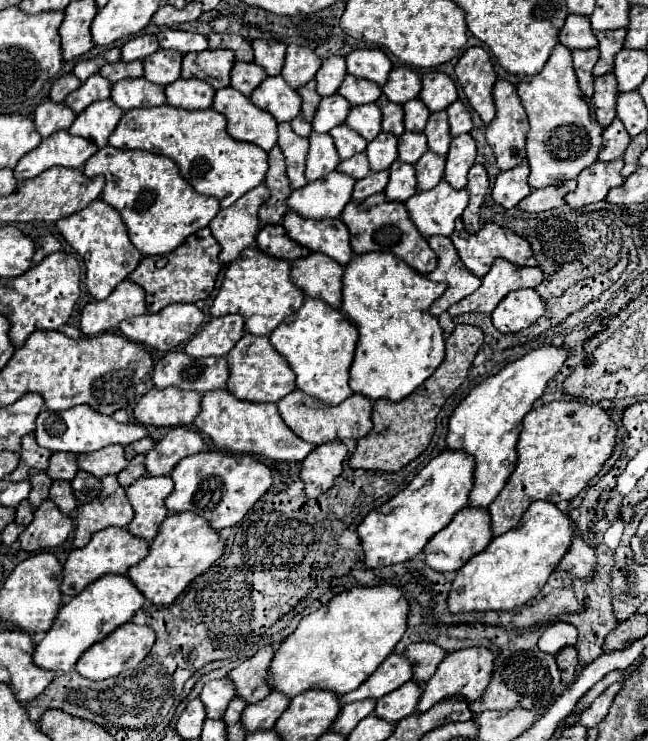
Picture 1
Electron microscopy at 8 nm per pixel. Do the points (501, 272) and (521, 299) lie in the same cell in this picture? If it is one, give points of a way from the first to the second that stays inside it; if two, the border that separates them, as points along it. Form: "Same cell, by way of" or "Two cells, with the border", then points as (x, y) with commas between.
Two cells, with the border (491, 314), (495, 310), (495, 307), (497, 307), (497, 305), (499, 305), (499, 303), (509, 293), (512, 293), (517, 289), (535, 288)

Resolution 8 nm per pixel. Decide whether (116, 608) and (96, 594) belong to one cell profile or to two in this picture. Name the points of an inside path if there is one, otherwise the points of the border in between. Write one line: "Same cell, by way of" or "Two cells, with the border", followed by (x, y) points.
Same cell, by way of (113, 610)

